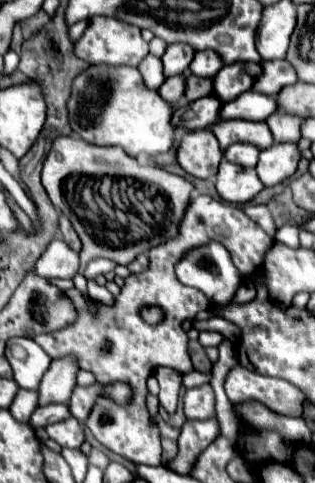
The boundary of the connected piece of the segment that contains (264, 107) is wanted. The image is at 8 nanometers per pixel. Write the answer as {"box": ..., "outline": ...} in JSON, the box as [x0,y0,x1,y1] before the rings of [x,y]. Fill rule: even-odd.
{"box":[219,91,275,121],"outline":[[[245,91],[237,99],[225,103],[219,111],[219,119],[231,121],[231,119],[245,119],[245,121],[265,121],[271,113],[275,113],[275,99],[255,93],[255,91]]]}

